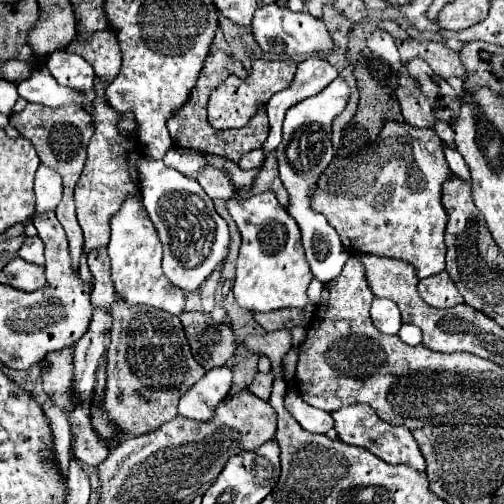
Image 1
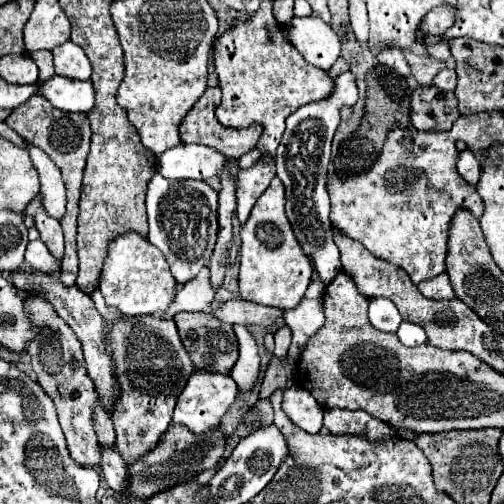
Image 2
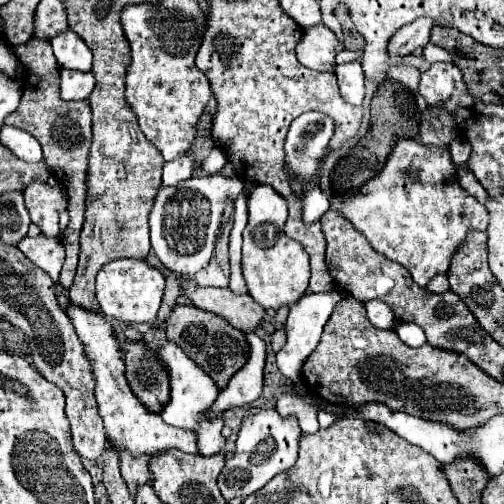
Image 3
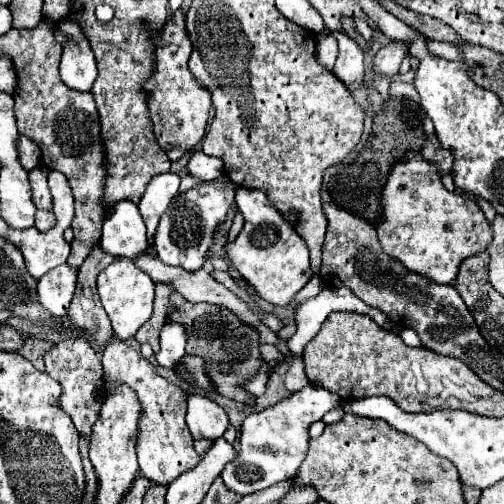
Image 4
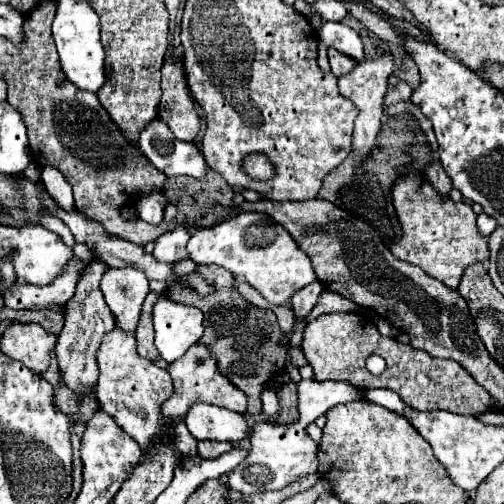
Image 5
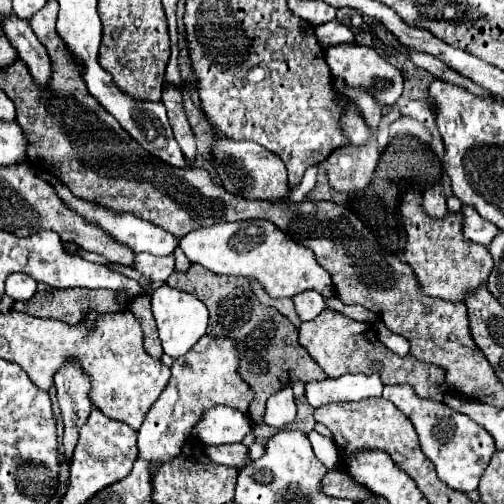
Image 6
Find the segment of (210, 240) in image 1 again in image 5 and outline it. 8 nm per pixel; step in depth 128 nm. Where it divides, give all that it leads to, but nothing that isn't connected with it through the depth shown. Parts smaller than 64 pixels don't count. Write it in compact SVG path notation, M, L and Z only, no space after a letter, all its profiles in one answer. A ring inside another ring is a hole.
M178 224L172 232L166 232L156 240L154 258L160 262L168 262L168 264L176 264L180 260L190 258L186 252L188 240L190 240L188 228L184 224Z

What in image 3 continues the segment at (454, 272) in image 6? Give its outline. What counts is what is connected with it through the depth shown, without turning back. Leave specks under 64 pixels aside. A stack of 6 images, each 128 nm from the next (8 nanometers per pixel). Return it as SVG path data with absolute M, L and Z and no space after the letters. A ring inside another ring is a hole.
M416 138L398 140L380 176L368 180L356 194L332 196L330 210L346 216L376 252L402 264L422 288L436 274L448 272L452 254L468 230L488 228L488 210L460 186L450 150L428 148Z

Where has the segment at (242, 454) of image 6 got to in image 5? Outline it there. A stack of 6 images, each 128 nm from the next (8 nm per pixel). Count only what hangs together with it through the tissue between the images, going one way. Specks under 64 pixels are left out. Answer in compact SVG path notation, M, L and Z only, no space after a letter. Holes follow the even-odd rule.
M204 440L204 442L198 442L198 454L202 458L216 458L220 456L222 452L228 452L232 448L230 442L212 442L212 440Z

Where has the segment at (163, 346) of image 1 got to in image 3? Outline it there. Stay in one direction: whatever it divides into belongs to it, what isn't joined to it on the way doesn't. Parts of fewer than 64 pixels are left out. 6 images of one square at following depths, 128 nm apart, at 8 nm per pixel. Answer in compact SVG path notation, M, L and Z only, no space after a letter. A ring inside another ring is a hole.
M128 340L122 350L128 386L150 412L162 412L170 400L170 380L168 370L156 358L156 350L136 340ZM120 450L120 472L124 476L124 482L128 484L132 496L136 494L138 486L148 484L150 480L150 454L140 454L140 456L132 456L132 452L128 450Z

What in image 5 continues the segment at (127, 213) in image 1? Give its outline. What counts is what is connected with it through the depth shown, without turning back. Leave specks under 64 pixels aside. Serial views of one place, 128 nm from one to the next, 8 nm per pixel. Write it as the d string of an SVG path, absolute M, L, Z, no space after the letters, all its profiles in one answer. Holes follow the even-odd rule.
M108 268L100 280L104 300L122 332L134 332L144 298L150 292L148 278L136 268Z

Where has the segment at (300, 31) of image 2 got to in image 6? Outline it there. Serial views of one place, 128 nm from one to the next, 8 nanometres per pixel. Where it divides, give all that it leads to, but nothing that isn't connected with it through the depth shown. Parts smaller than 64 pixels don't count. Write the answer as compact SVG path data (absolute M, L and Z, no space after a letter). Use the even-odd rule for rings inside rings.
M360 44L330 46L330 48L326 48L326 64L328 64L332 76L340 76L348 86L354 86L354 88L368 88L374 94L374 98L384 106L396 104L396 100L402 94L404 78L402 78L400 70L394 68L386 58L376 54L374 48L360 46Z

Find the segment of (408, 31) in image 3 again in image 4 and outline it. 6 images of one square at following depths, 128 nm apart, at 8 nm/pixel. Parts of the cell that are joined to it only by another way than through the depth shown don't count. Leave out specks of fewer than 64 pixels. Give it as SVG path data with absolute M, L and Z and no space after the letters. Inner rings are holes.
M392 40L390 44L386 44L378 50L378 54L372 62L372 70L386 74L386 76L392 76L400 70L400 64L402 64L406 54L408 54L408 44Z

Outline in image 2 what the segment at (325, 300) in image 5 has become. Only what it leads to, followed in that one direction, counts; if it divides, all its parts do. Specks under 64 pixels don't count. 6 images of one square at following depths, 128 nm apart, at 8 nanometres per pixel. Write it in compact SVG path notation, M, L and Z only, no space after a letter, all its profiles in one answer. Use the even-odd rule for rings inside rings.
M228 300L222 306L218 302L212 302L214 316L218 320L224 320L226 324L258 324L258 326L272 326L276 318L282 318L284 310L260 306L248 300Z

